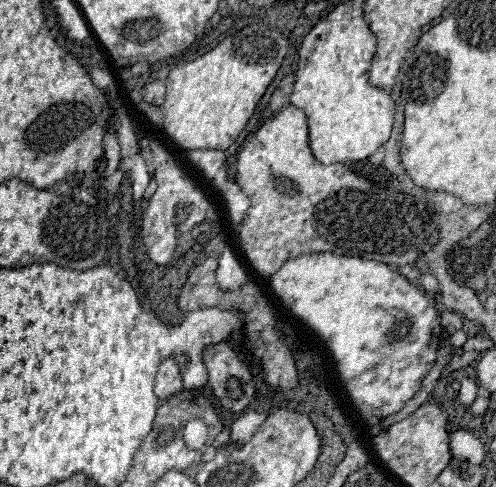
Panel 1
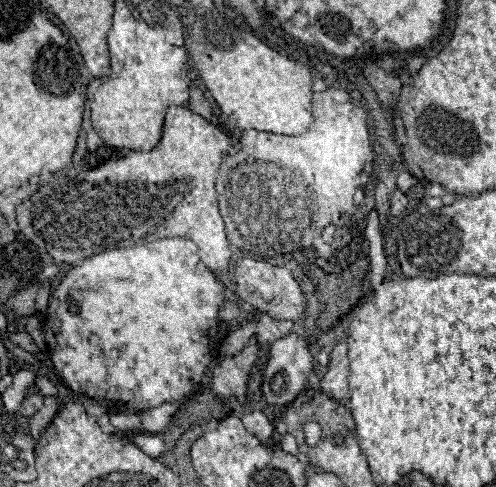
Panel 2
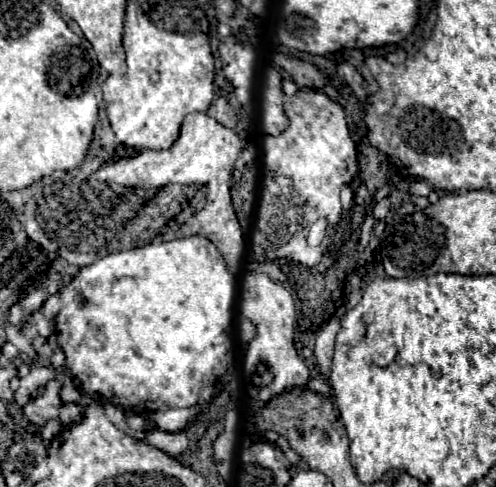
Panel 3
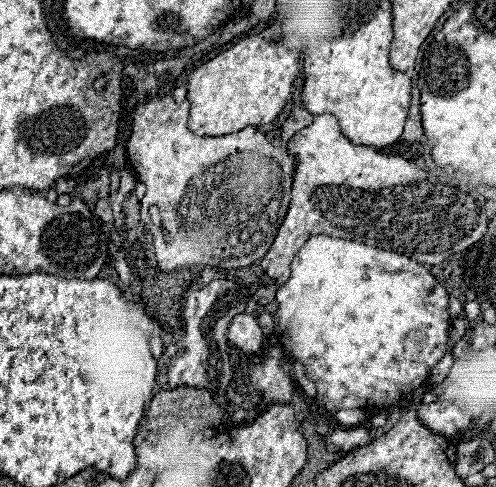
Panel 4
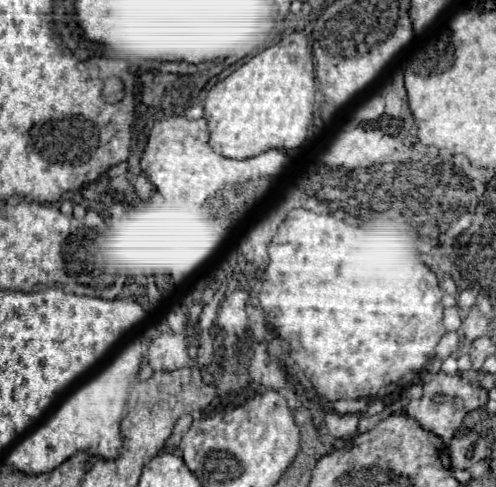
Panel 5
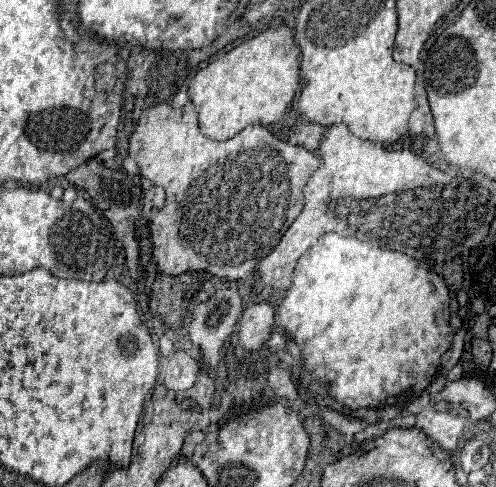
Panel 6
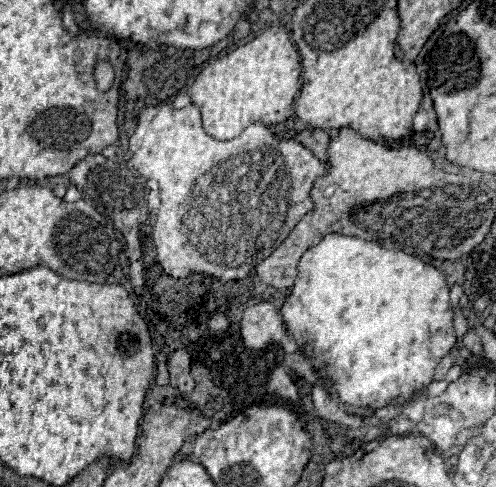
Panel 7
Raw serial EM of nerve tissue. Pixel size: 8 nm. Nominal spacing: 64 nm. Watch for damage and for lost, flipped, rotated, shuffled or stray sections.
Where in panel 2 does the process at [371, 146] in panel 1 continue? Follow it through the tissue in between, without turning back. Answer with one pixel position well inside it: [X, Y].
[150, 71]

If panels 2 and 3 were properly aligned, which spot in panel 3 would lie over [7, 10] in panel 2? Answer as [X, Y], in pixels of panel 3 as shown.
[20, 10]

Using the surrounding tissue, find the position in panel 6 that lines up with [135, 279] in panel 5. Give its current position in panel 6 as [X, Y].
[118, 261]

